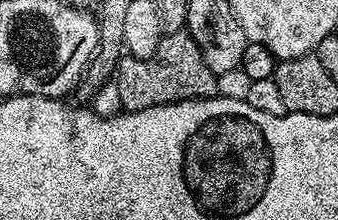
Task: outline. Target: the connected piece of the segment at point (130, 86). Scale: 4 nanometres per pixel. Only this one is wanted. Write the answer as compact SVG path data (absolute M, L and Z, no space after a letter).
M188 30L162 34L155 53L148 59L125 57L115 68L117 95L126 111L142 111L158 103L175 103L179 99L206 99L218 94L216 73L209 68L201 47Z

